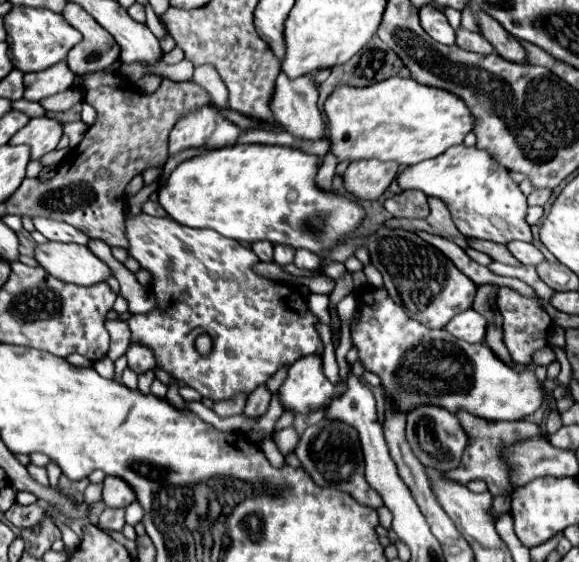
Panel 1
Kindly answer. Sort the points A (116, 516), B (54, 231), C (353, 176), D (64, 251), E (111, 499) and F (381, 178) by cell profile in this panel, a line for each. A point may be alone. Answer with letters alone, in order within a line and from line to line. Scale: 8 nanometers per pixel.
A
B
C F
D
E

